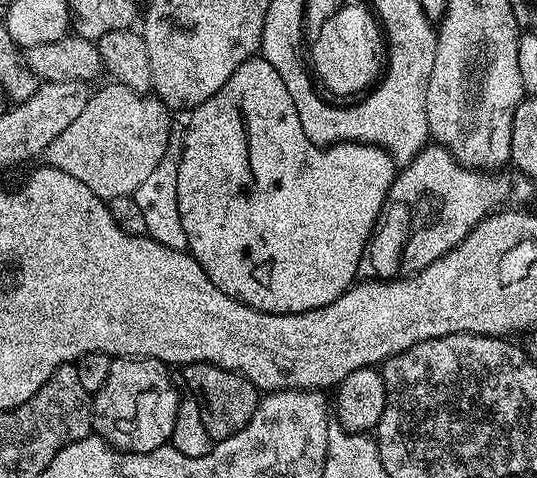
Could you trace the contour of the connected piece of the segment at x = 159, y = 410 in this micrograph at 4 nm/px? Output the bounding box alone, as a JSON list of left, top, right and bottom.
[93,357,179,453]

